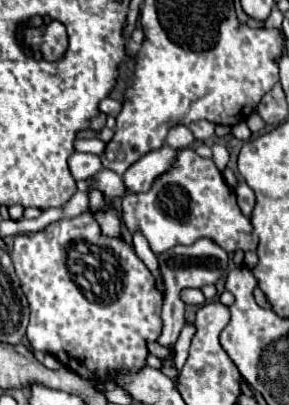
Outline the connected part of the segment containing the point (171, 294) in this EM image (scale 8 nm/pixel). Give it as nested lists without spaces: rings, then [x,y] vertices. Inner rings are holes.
[[[199,239],[193,245],[185,247],[185,245],[177,245],[165,253],[159,255],[159,269],[165,281],[165,301],[163,301],[163,333],[159,337],[161,345],[175,345],[181,329],[183,329],[183,311],[179,309],[179,297],[183,289],[189,287],[203,287],[203,285],[213,285],[217,283],[225,269],[227,269],[227,253],[225,249],[221,249],[217,243],[209,241],[209,239]]]

